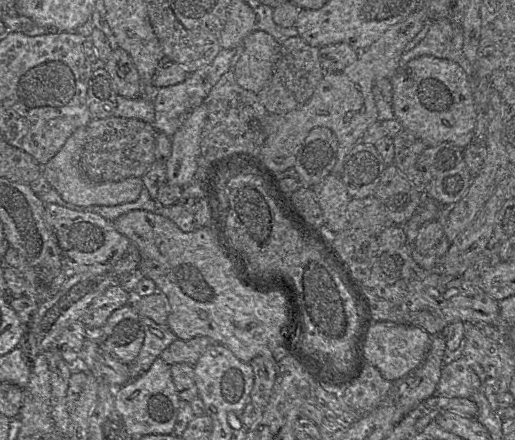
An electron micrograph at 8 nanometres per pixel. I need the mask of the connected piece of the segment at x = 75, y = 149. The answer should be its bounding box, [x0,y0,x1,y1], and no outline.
[41,126,144,206]

